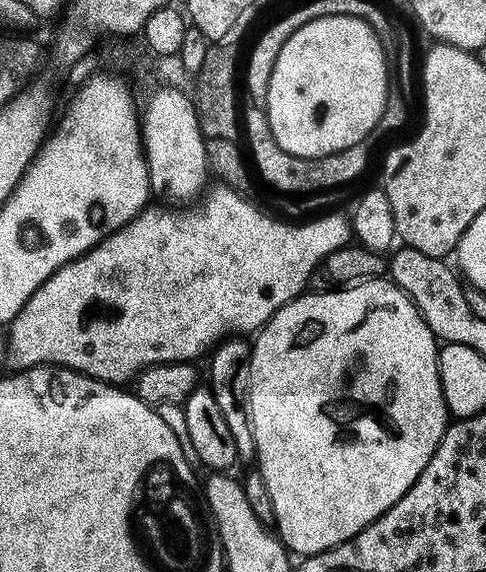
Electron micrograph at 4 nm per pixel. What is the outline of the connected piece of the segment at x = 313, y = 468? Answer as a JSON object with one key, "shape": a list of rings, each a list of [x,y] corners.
{"shape":[[[384,276],[362,278],[359,282],[353,282],[343,288],[324,289],[328,290],[322,291],[321,294],[305,292],[294,301],[278,308],[278,312],[274,312],[270,321],[260,327],[255,335],[256,343],[251,343],[248,356],[246,401],[256,441],[255,461],[260,462],[258,473],[266,480],[266,488],[270,492],[275,533],[285,547],[296,556],[322,552],[326,548],[334,548],[350,540],[378,516],[385,514],[395,502],[402,500],[402,496],[414,484],[414,480],[422,476],[426,464],[430,464],[430,456],[434,456],[445,430],[450,425],[448,405],[442,396],[438,339],[410,300],[410,296],[406,296],[402,288],[398,288],[395,282]]]}

